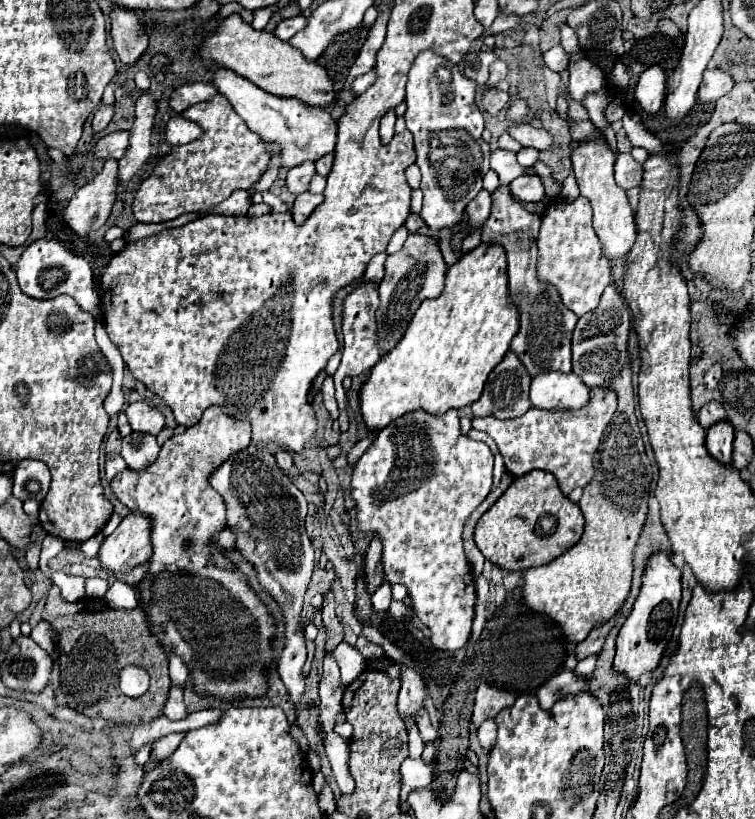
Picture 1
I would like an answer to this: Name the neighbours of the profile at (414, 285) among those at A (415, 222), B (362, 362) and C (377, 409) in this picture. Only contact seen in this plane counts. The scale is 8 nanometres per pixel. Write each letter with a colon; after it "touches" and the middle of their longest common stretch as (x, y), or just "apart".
A: touches (419, 233)
B: touches (376, 319)
C: touches (417, 309)

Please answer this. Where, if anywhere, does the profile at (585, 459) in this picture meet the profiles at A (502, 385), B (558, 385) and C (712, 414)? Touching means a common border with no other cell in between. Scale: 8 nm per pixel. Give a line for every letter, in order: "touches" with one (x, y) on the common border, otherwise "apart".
A: touches (504, 418)
B: touches (565, 409)
C: apart

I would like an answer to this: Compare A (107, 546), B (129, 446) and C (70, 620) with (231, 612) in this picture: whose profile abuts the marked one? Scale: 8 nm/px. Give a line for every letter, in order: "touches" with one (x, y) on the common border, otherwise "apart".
A: touches (149, 529)
B: touches (149, 465)
C: touches (151, 633)

